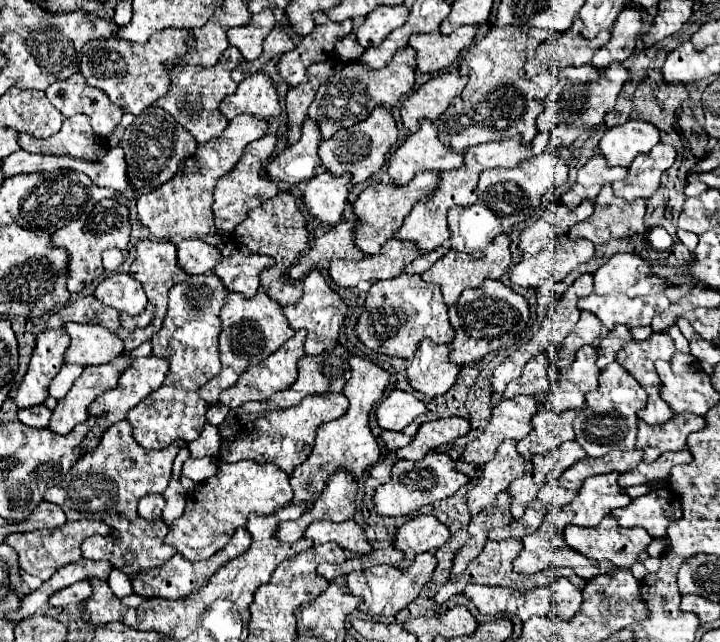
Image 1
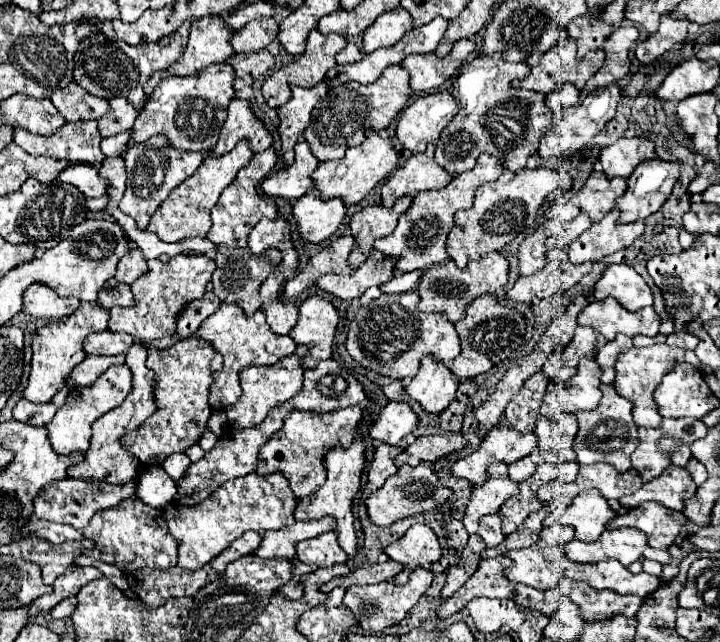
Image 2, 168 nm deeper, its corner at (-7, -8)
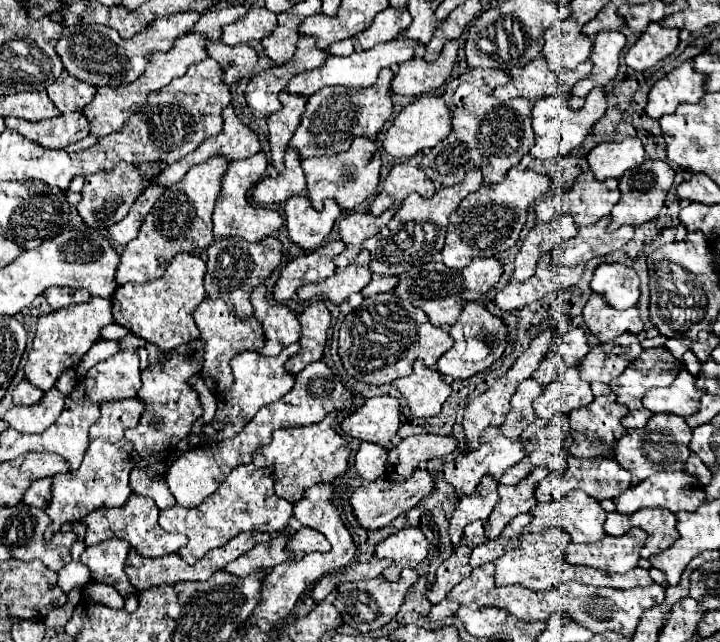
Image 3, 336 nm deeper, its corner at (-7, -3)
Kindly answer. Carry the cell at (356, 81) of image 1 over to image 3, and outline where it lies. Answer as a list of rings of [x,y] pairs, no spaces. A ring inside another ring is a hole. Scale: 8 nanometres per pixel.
[[[384,68],[380,72],[376,84],[370,88],[360,88],[360,90],[332,88],[332,90],[320,90],[320,94],[312,94],[312,98],[308,100],[306,110],[302,114],[300,126],[294,132],[288,146],[298,150],[298,154],[302,158],[310,158],[310,156],[340,154],[350,148],[350,144],[356,136],[374,138],[392,114],[392,100],[388,96],[392,76],[394,76],[392,70]]]

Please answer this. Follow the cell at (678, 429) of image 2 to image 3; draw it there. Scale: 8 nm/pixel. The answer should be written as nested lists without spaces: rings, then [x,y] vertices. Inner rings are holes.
[[[656,414],[648,420],[644,428],[628,430],[614,444],[614,458],[620,466],[624,466],[632,474],[632,486],[640,484],[644,478],[654,472],[676,472],[684,470],[684,464],[690,456],[688,442],[692,438],[690,426],[686,426],[684,418],[676,418],[674,414]]]

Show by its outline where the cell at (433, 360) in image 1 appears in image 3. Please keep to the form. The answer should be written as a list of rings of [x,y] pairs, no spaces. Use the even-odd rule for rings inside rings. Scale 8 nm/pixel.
[[[420,360],[414,362],[414,372],[410,376],[394,380],[394,388],[406,398],[414,418],[436,416],[450,396],[450,384],[444,382],[438,370],[426,368]]]

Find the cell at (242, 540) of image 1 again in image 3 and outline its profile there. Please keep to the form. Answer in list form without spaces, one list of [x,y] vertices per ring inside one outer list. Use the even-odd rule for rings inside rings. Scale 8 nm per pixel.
[[[240,534],[240,538],[232,538],[232,542],[220,546],[216,550],[210,550],[204,558],[200,558],[194,564],[186,564],[178,554],[166,554],[160,558],[144,558],[136,550],[130,550],[128,558],[126,558],[126,574],[138,592],[152,588],[152,586],[160,586],[160,584],[176,584],[182,580],[208,580],[214,572],[220,570],[220,566],[226,566],[228,562],[236,560],[240,554],[252,550],[256,544],[268,542],[268,538],[272,538],[272,536],[270,534]]]

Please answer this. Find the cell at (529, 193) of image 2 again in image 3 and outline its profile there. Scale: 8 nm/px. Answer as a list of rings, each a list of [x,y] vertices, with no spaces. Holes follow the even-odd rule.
[[[512,168],[508,170],[506,178],[496,184],[496,186],[486,186],[482,184],[480,190],[468,194],[460,204],[458,208],[450,214],[450,224],[448,224],[448,230],[446,230],[446,242],[444,242],[444,248],[442,248],[442,262],[448,266],[448,268],[464,268],[472,258],[494,258],[498,256],[500,252],[506,252],[508,248],[512,248],[516,242],[518,242],[518,234],[520,230],[524,228],[524,222],[526,222],[526,214],[528,214],[528,206],[532,202],[536,202],[546,190],[550,188],[550,178],[548,176],[542,176],[542,174],[536,174],[532,170],[520,170],[520,168]]]

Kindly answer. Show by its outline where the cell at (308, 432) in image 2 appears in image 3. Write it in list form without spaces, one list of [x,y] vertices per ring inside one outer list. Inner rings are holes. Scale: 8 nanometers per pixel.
[[[336,412],[328,414],[322,422],[312,424],[308,428],[302,426],[302,428],[276,430],[276,434],[272,434],[272,442],[256,452],[254,464],[270,466],[274,470],[274,490],[278,498],[284,498],[294,504],[304,496],[308,486],[320,482],[332,482],[342,472],[346,472],[350,446],[346,438],[334,430],[336,416],[338,416]]]

